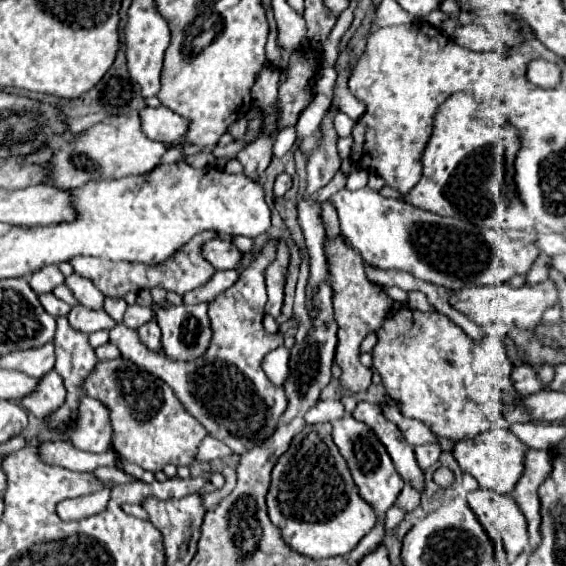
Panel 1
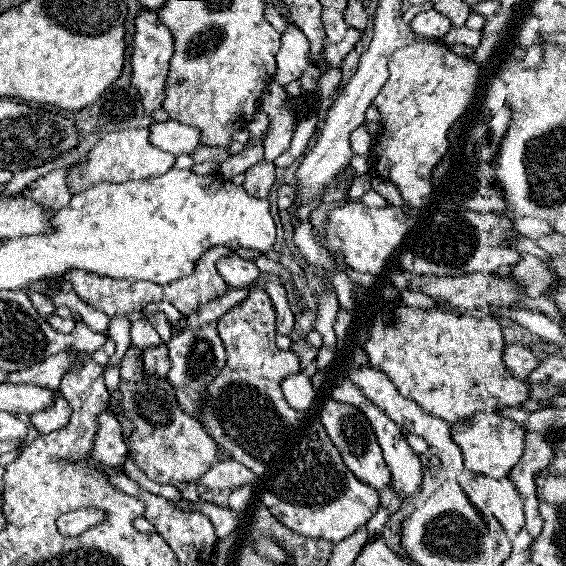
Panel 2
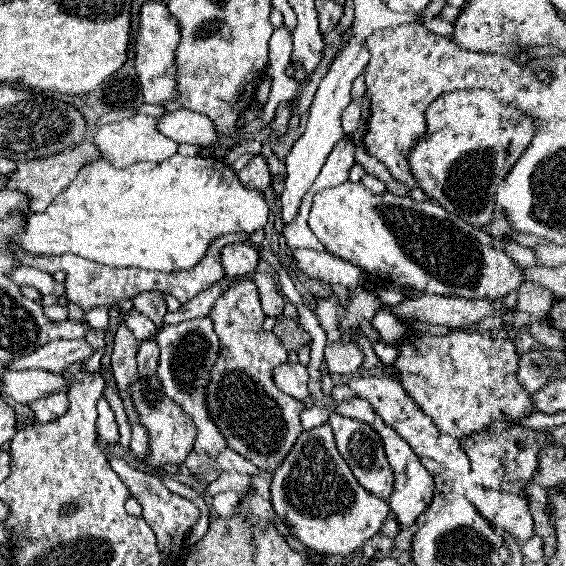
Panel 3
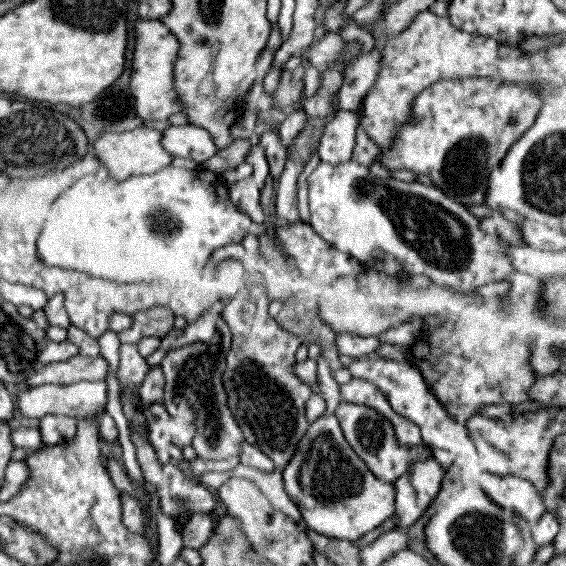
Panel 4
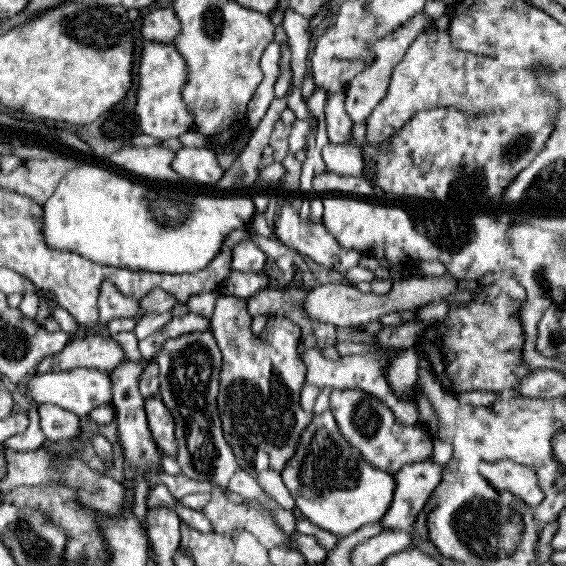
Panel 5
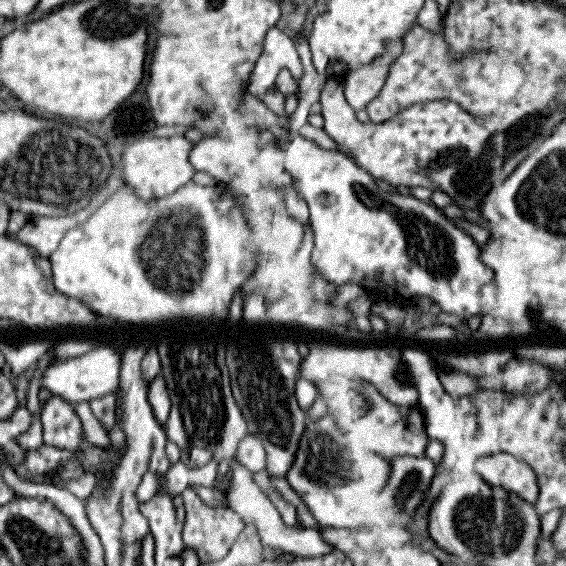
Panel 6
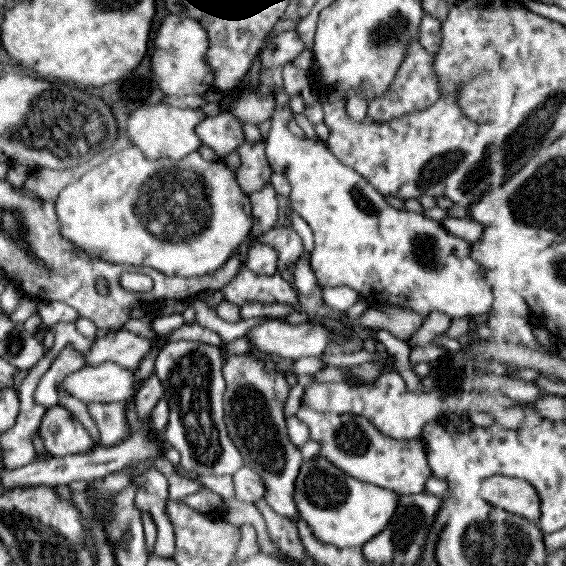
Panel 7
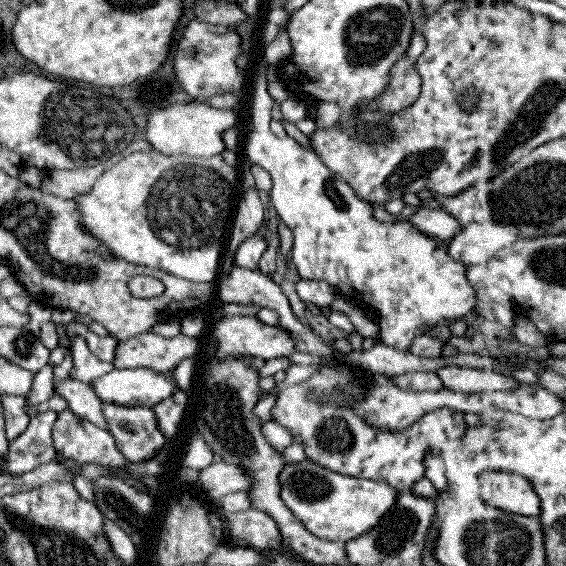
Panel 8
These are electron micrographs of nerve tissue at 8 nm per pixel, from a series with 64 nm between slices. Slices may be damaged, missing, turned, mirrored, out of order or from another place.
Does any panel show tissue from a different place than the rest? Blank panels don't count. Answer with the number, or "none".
none

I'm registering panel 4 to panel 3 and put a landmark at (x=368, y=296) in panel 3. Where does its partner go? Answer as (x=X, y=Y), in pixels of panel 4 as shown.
(x=364, y=283)

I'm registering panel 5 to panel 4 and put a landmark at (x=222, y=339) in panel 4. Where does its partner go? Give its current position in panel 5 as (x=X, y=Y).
(x=211, y=353)

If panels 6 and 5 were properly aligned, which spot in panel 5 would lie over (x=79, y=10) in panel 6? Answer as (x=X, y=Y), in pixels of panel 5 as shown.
(x=72, y=13)

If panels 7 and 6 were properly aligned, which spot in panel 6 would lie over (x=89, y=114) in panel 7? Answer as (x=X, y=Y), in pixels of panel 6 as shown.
(x=90, y=151)

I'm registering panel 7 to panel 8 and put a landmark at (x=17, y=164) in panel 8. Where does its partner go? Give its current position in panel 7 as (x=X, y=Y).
(x=8, y=162)

